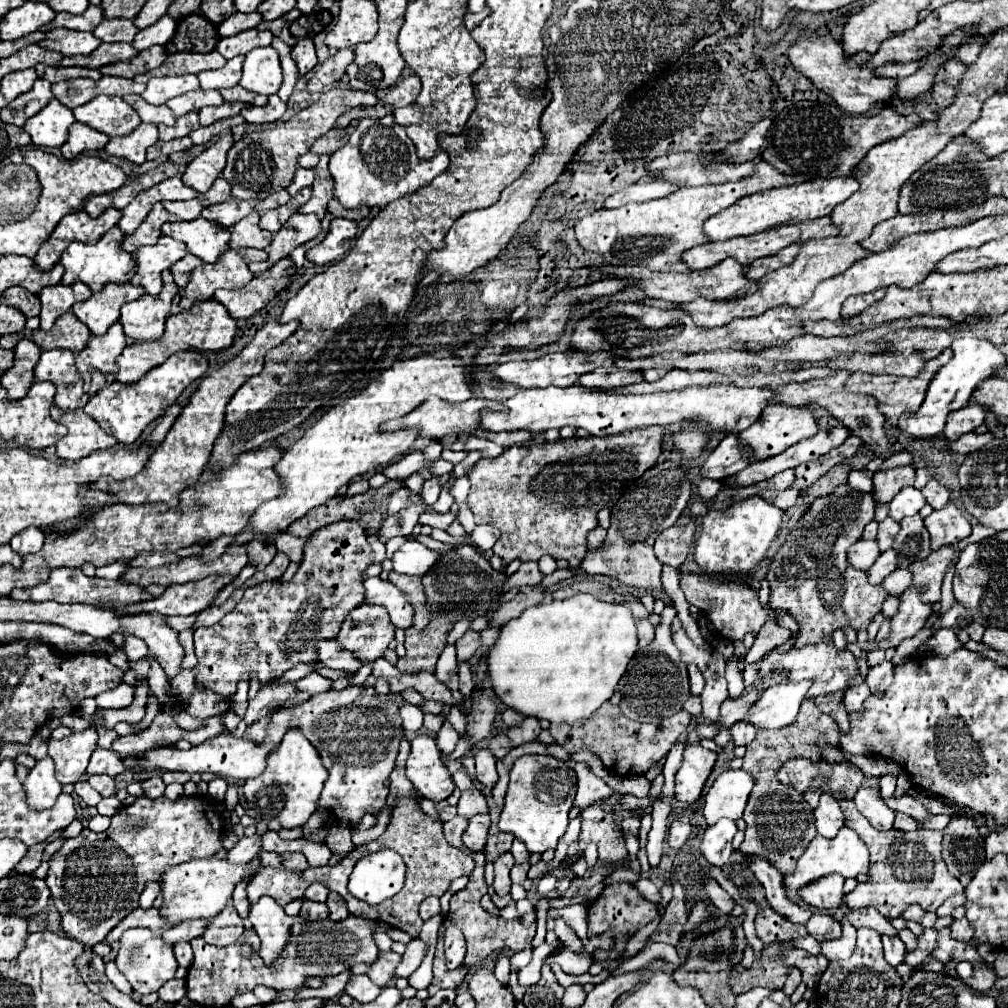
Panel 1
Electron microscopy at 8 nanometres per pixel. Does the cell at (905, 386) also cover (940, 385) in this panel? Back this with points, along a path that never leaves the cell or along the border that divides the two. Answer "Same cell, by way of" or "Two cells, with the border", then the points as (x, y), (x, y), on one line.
Two cells, with the border (903, 414), (907, 410), (912, 413), (918, 411), (926, 398), (926, 391), (936, 371), (939, 371), (940, 367), (946, 365), (950, 360)

